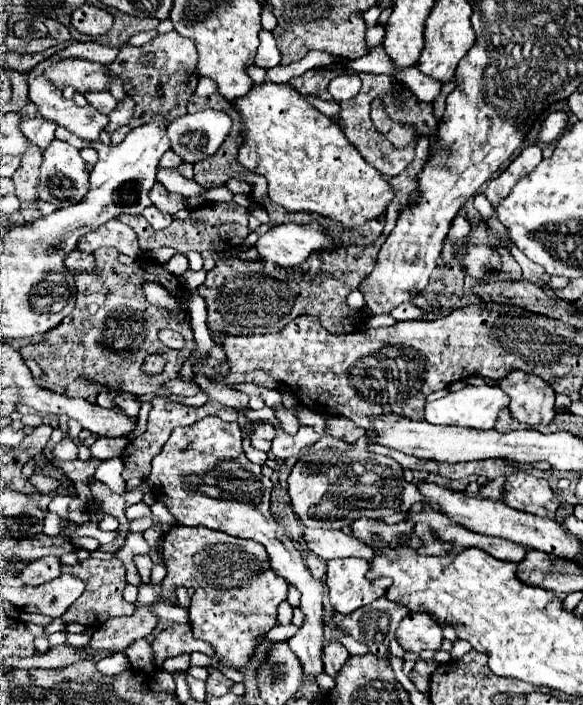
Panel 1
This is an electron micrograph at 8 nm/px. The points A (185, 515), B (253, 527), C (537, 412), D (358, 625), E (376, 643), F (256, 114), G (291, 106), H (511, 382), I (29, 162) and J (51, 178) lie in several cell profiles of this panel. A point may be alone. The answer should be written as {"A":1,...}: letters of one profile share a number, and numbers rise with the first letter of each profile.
{"A":1,"B":1,"C":2,"D":3,"E":3,"F":4,"G":4,"H":2,"I":5,"J":6}

